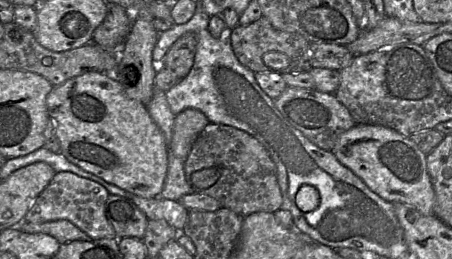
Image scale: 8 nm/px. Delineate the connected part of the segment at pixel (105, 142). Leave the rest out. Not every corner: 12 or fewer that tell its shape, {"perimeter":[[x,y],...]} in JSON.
{"perimeter":[[112,74],[47,97],[68,161],[154,199],[168,150]]}

